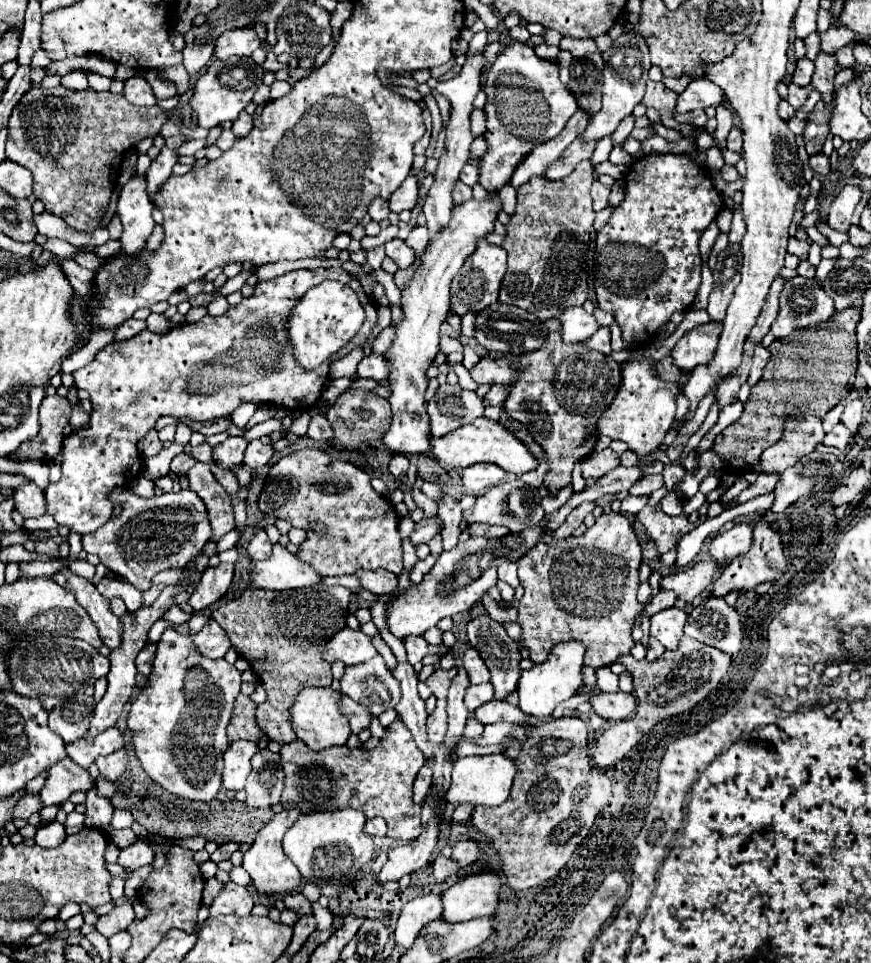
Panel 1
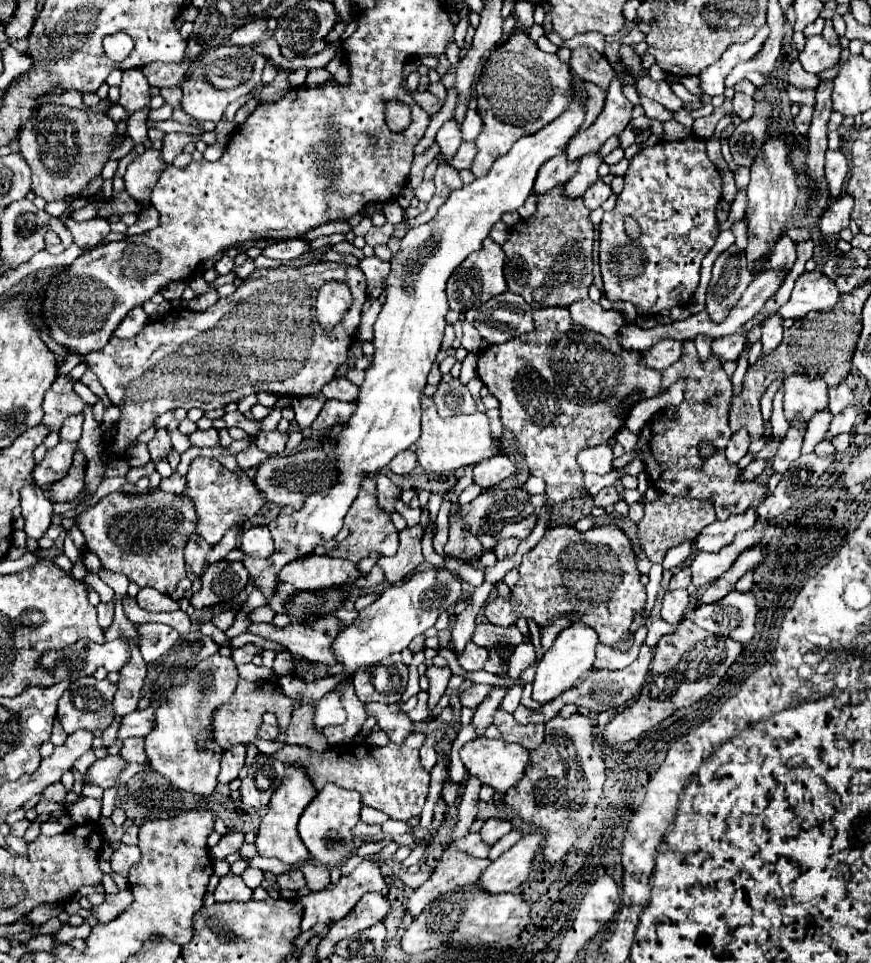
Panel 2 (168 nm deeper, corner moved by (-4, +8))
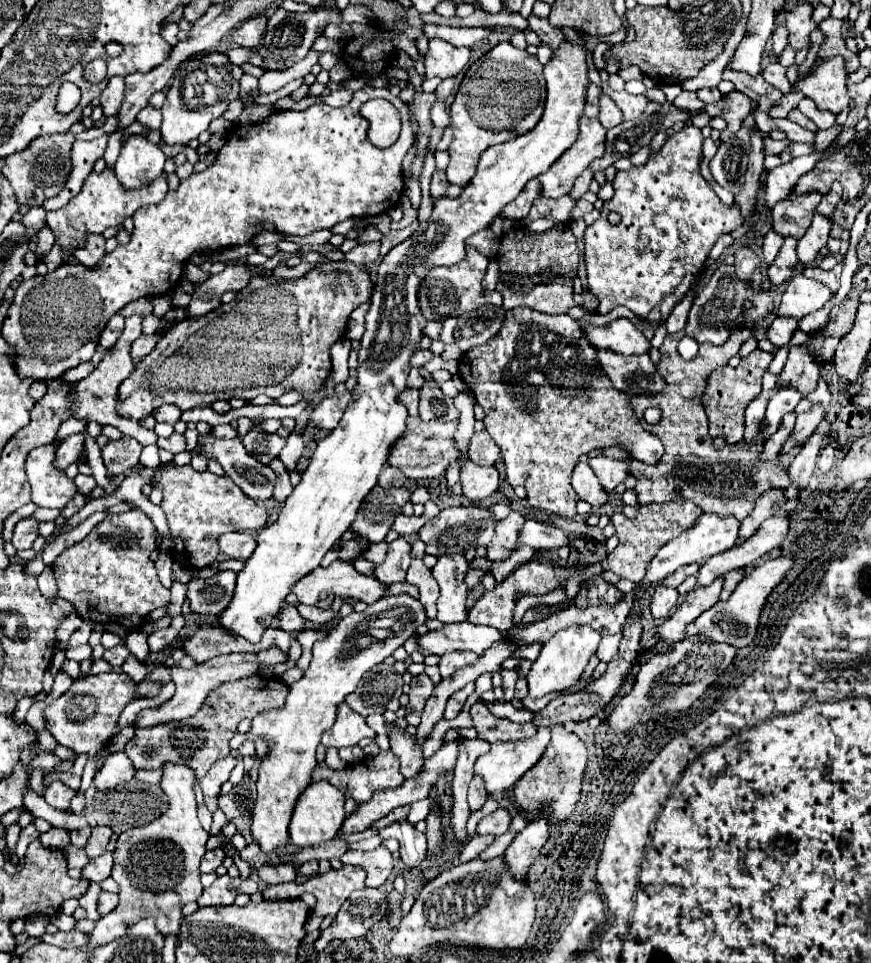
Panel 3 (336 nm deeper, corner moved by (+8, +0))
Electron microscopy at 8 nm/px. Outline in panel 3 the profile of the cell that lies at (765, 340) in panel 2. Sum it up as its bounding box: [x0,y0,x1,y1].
[767,316,799,346]

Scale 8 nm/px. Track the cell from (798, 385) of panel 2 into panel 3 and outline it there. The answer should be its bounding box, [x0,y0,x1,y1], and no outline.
[777,344,819,396]

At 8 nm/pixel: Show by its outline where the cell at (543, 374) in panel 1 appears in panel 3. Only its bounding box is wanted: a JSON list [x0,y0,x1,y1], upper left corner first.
[459,308,663,518]

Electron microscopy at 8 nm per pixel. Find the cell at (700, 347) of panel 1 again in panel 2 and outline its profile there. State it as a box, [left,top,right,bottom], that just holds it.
[645,340,683,368]

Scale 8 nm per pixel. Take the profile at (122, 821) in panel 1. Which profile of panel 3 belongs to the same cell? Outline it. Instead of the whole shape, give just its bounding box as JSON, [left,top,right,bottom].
[85,826,113,858]

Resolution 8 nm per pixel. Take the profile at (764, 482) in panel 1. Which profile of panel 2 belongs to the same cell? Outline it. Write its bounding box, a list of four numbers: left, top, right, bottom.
[771,424,807,474]

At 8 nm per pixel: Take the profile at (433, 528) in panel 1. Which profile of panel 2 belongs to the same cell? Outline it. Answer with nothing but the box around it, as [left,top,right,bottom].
[377,524,423,584]

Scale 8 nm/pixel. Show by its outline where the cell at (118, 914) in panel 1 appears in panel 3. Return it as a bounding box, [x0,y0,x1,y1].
[97,892,117,916]

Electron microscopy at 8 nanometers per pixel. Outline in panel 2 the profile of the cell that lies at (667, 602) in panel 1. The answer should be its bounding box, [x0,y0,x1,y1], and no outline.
[669,568,691,590]

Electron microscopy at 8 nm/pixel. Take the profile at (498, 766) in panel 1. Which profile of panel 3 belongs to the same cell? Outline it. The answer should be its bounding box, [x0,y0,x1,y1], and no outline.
[475,728,551,794]

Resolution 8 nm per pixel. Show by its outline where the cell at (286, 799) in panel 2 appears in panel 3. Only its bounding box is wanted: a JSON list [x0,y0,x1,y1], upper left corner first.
[249,596,425,852]

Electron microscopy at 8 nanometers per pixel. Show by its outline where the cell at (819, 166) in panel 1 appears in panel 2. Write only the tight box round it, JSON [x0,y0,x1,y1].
[825,150,849,196]

